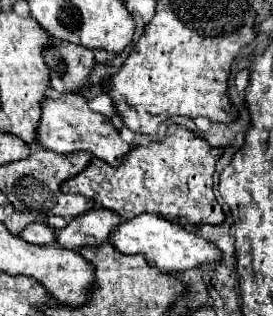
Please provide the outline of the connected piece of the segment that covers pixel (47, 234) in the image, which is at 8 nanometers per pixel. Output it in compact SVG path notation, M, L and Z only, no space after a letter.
M33 223L29 227L25 227L23 235L21 235L27 243L33 243L33 245L55 245L57 243L57 237L55 237L55 229L45 225L45 223Z

